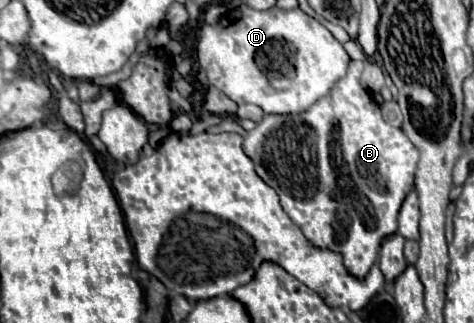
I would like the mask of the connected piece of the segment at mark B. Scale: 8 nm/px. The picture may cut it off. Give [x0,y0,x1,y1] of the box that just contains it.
[243,73,419,279]

